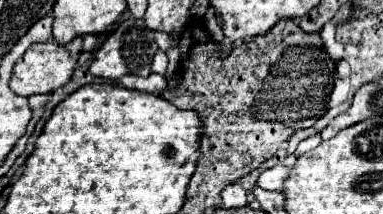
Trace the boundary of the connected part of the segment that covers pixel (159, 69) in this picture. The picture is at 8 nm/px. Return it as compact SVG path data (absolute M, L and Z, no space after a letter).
M159 51L159 53L155 55L155 59L153 59L153 65L151 65L153 73L159 73L159 75L165 75L165 73L167 73L167 63L169 63L169 59L167 59L165 51Z

